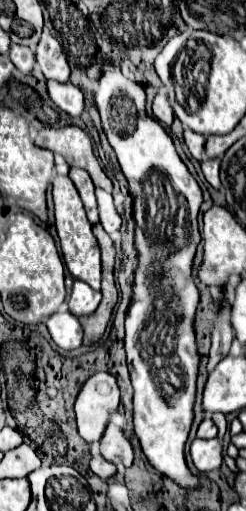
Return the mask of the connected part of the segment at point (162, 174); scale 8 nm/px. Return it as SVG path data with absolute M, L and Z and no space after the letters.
M102 63L98 89L94 91L94 103L102 117L102 127L108 143L116 151L122 173L128 179L130 193L134 197L134 219L136 219L136 249L140 253L140 267L134 275L134 299L126 313L126 355L130 367L130 379L134 387L134 431L140 437L144 455L150 465L170 477L182 489L198 489L200 481L190 471L184 455L188 433L194 421L196 401L196 375L200 357L196 353L196 337L192 329L194 311L198 305L198 287L192 279L192 259L196 245L200 243L196 215L202 203L202 191L184 161L176 153L172 137L164 127L146 115L146 93L144 87L128 79L122 69L114 63Z

